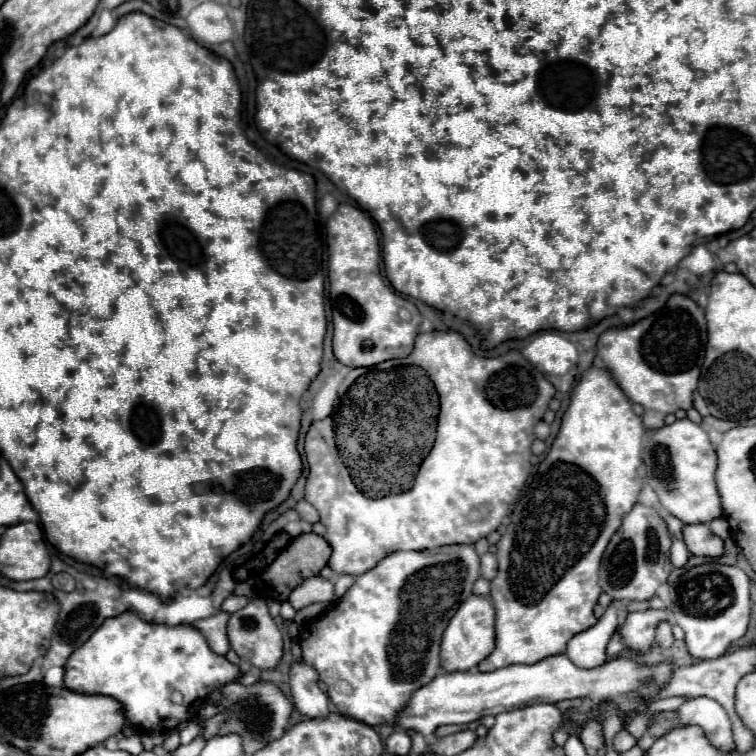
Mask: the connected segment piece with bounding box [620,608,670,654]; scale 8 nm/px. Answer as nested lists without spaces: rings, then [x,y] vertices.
[[[646,610],[646,612],[630,612],[624,626],[622,626],[622,638],[628,648],[644,654],[648,646],[654,642],[656,628],[662,620],[670,620],[670,612],[664,610]]]

